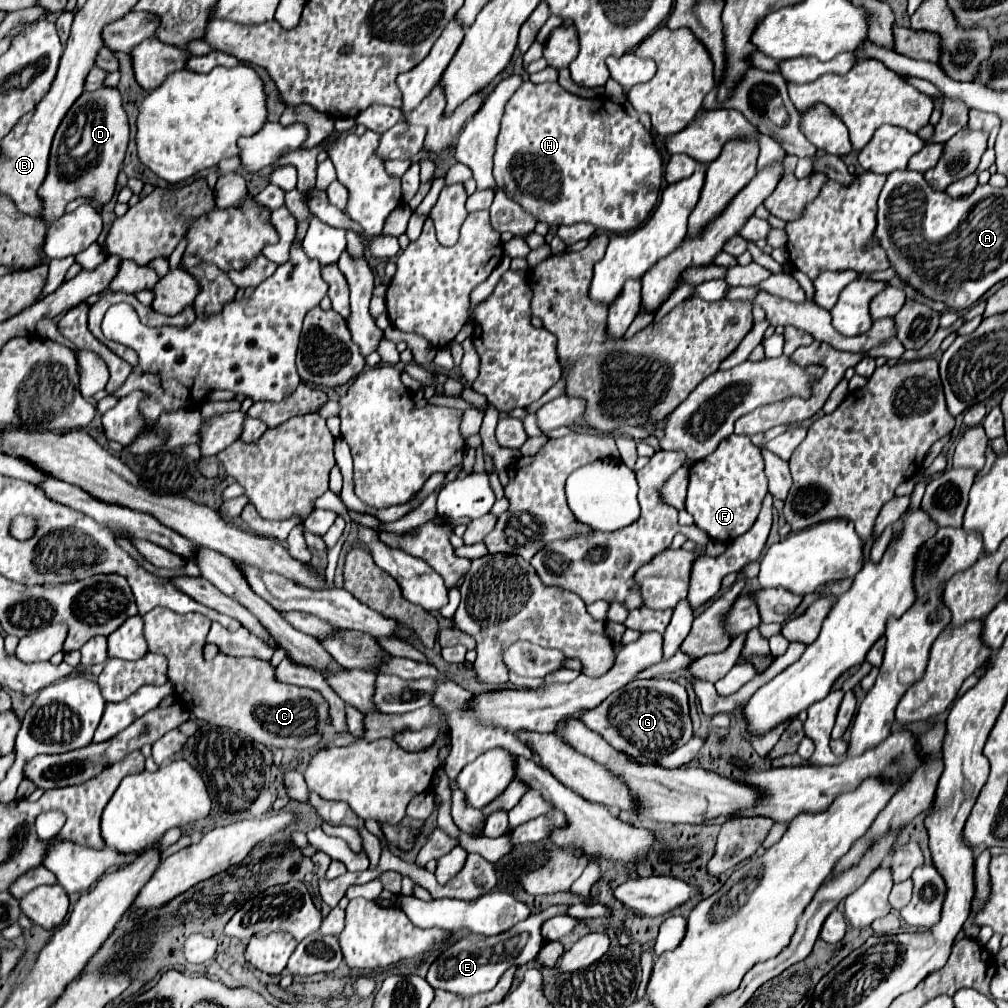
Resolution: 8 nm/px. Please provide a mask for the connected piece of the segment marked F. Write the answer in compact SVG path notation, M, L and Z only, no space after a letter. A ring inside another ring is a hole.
M730 434L710 456L690 466L686 510L694 516L694 524L710 538L730 542L752 528L760 514L766 492L768 478L764 474L760 448L752 444L748 434Z

